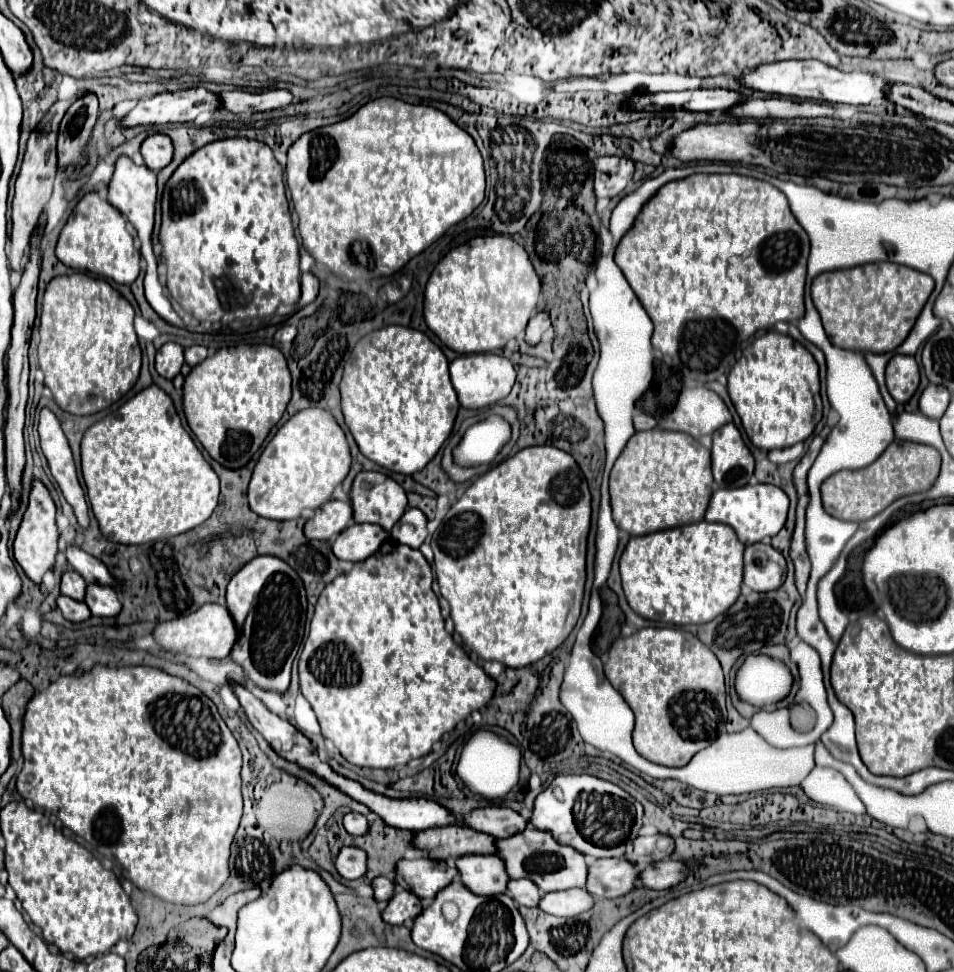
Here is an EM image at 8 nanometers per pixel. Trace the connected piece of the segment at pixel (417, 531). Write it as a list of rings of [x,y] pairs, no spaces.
[[[407,509],[391,529],[391,537],[403,545],[419,549],[427,537],[427,517],[419,509]]]

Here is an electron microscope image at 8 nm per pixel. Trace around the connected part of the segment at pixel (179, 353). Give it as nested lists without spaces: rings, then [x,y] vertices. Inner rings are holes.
[[[165,343],[155,357],[155,369],[161,377],[173,379],[183,365],[183,347],[177,343]]]

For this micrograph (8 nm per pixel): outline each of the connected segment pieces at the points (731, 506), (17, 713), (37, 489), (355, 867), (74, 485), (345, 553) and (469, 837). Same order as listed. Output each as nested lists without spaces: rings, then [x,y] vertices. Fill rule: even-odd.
[[[757,483],[757,485],[743,485],[735,489],[717,489],[711,495],[705,521],[715,521],[715,523],[725,523],[733,527],[737,533],[739,541],[743,545],[751,545],[761,541],[763,537],[773,537],[781,531],[785,525],[789,511],[789,497],[777,487],[769,483]]]
[[[21,679],[1,699],[3,711],[9,715],[9,723],[11,723],[11,731],[13,731],[13,741],[21,739],[21,729],[23,729],[21,719],[23,719],[23,713],[27,709],[27,703],[33,699],[33,695],[35,695],[35,689],[25,679]]]
[[[33,481],[33,489],[31,489],[31,497],[29,497],[29,507],[25,511],[23,523],[19,527],[19,533],[15,537],[13,543],[13,555],[15,561],[23,567],[23,571],[27,573],[27,577],[33,583],[41,583],[45,571],[51,571],[55,567],[55,557],[57,557],[57,541],[59,541],[59,529],[55,523],[55,503],[47,491],[47,487],[41,481]]]
[[[355,845],[343,847],[337,855],[335,867],[337,867],[339,875],[345,879],[359,879],[367,873],[367,855],[365,855],[365,851],[361,851]]]
[[[41,409],[39,437],[41,437],[41,449],[47,457],[51,475],[55,477],[57,485],[61,487],[61,493],[67,499],[67,503],[73,507],[79,525],[87,527],[89,525],[89,507],[85,503],[85,493],[75,475],[73,455],[71,455],[67,437],[65,437],[57,417],[49,409]]]
[[[353,523],[337,535],[331,549],[337,559],[355,563],[355,561],[363,561],[369,555],[373,555],[379,549],[379,545],[387,539],[387,535],[389,533],[381,531],[381,527],[377,527],[377,525]]]
[[[437,827],[433,831],[419,831],[413,839],[417,849],[427,849],[433,859],[449,859],[461,855],[491,855],[497,853],[497,839],[469,827]]]

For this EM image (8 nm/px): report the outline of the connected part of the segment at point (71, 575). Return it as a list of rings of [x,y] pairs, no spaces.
[[[67,571],[61,579],[61,593],[75,599],[75,601],[83,601],[85,599],[85,589],[87,583],[85,579],[77,573],[77,571]]]

